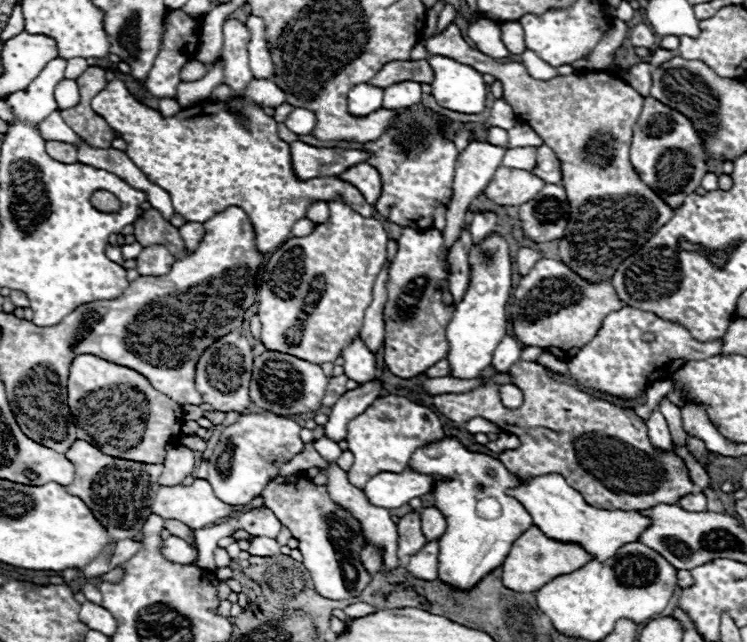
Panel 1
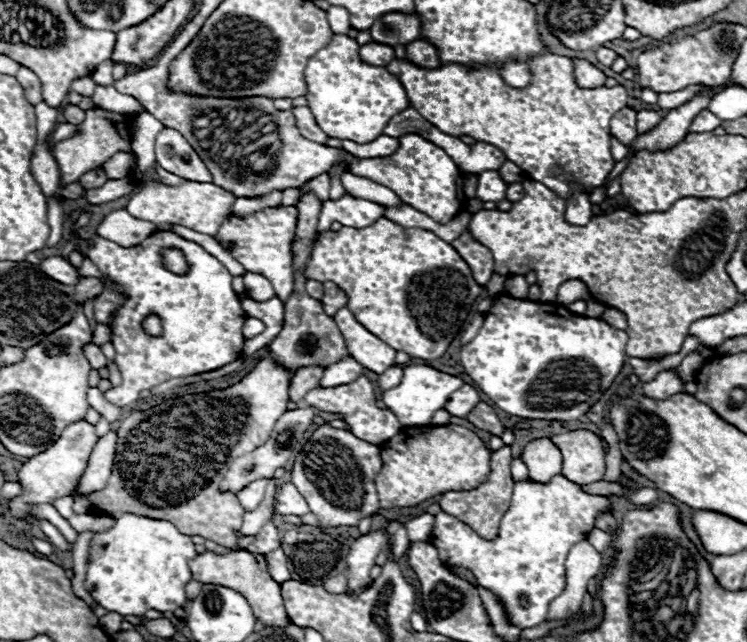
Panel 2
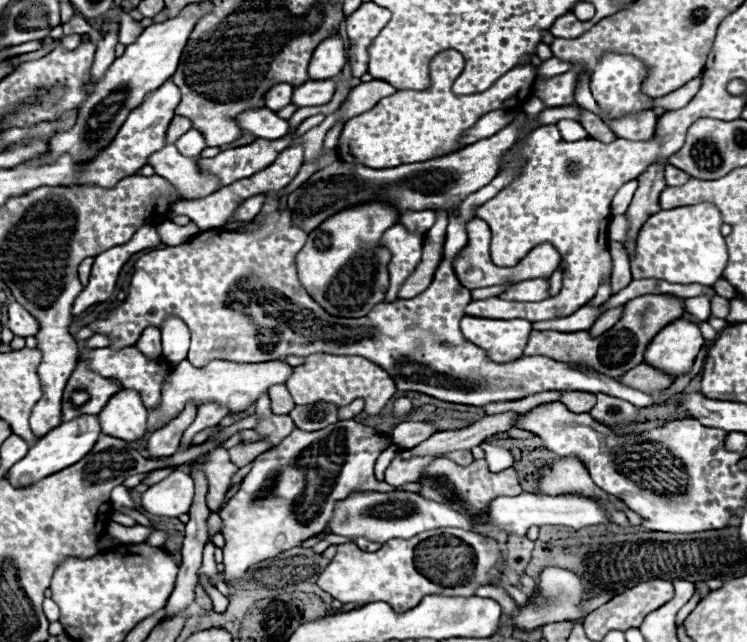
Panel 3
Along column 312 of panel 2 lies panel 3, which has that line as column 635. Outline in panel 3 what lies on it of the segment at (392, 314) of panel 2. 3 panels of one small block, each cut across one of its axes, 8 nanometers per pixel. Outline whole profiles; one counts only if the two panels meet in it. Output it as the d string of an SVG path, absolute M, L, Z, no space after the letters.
M714 204L660 210L640 228L632 256L632 278L656 278L670 284L712 286L724 272L728 252L720 234L722 218Z

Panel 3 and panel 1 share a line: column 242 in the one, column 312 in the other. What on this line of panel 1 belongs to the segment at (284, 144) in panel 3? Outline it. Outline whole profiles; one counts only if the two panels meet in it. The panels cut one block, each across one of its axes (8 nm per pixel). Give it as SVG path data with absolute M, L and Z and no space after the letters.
M304 142L290 144L292 166L298 178L318 178L318 176L338 176L358 162L366 162L372 154L358 148L316 148Z

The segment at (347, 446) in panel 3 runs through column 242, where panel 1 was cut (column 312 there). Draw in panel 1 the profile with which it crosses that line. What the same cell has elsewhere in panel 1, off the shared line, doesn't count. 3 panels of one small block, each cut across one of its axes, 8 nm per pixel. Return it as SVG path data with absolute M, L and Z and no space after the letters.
M296 472L290 476L278 476L270 482L266 492L262 492L262 498L264 506L270 508L298 540L304 566L310 570L320 596L346 600L358 596L370 584L370 574L360 560L360 552L366 548L362 526L348 510L332 502L326 486L316 486L306 474Z

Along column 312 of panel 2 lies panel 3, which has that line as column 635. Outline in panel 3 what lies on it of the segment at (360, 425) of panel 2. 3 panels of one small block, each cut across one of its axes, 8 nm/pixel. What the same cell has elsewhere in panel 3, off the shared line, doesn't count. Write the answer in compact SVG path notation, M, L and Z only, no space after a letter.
M514 158L498 176L478 192L462 200L448 216L448 234L442 262L434 274L432 284L412 300L382 302L364 318L336 318L330 316L312 296L302 288L296 272L296 254L306 242L308 232L296 228L280 198L266 194L260 214L244 232L210 230L198 232L180 246L164 246L142 256L134 268L128 300L116 308L106 320L88 324L98 334L112 338L110 348L134 346L146 326L160 326L170 314L182 318L190 332L192 344L188 352L190 364L202 368L210 360L228 362L266 362L284 356L308 356L328 352L338 356L364 356L382 366L396 382L398 390L422 392L432 398L484 406L490 402L520 400L538 392L564 392L578 388L582 392L602 392L648 408L654 396L638 392L616 378L602 376L586 364L558 362L546 356L524 356L508 364L494 364L486 354L470 344L460 332L460 318L472 294L458 282L454 272L454 258L466 246L466 222L474 218L474 208L494 198L500 188L510 184L522 170L522 158Z

